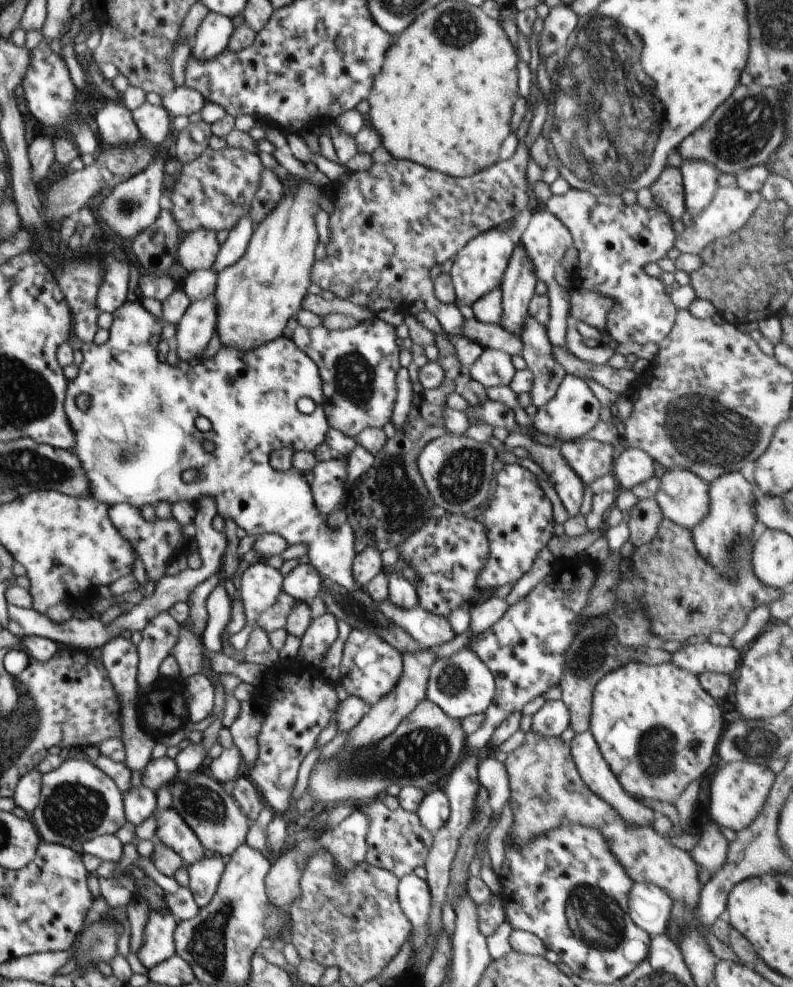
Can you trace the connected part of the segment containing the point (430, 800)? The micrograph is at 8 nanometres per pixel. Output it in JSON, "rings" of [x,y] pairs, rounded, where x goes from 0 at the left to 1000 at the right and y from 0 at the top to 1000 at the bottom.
{"rings":[[[555,799],[536,804],[525,823],[531,834],[546,845],[562,835],[567,824],[565,807]]]}

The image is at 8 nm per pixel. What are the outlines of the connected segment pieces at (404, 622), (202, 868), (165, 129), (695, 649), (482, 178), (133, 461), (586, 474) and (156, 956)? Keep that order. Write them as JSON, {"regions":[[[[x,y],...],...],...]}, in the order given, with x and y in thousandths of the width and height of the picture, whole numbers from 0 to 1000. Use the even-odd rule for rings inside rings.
{"regions":[[[[491,608],[473,611],[491,629],[503,632],[535,658],[544,658],[547,662],[557,652],[573,648],[576,643],[567,627],[545,622],[528,612],[516,617],[506,617]]],[[[261,865],[250,873],[237,877],[237,899],[252,921],[265,916],[267,909],[272,906],[282,878],[280,867],[269,865]]],[[[184,102],[165,112],[165,117],[180,143],[190,148],[202,148],[218,132],[217,118],[204,106],[197,107]]],[[[895,650],[865,653],[847,662],[846,672],[879,686],[885,682],[921,684],[932,676],[936,660],[926,655],[903,655]]],[[[704,71],[699,73],[695,80],[695,92],[692,95],[692,101],[687,101],[682,93],[682,100],[677,105],[677,108],[673,110],[672,119],[670,121],[667,131],[665,133],[665,139],[661,142],[660,146],[649,146],[648,152],[646,152],[644,157],[641,162],[629,162],[627,165],[623,165],[620,168],[612,170],[610,172],[603,173],[600,176],[596,176],[591,179],[569,179],[567,177],[556,175],[555,173],[541,171],[540,169],[532,168],[531,166],[512,162],[512,161],[494,161],[488,165],[470,165],[470,167],[459,173],[444,173],[438,176],[436,182],[434,184],[427,184],[427,187],[424,187],[425,190],[425,203],[421,206],[421,213],[415,217],[414,224],[416,225],[416,241],[415,246],[411,248],[411,259],[404,263],[397,263],[392,272],[392,286],[401,288],[405,294],[416,294],[421,296],[422,300],[431,302],[431,304],[441,304],[456,312],[464,312],[464,314],[472,316],[472,318],[478,317],[482,314],[492,313],[501,315],[515,315],[517,310],[527,304],[532,304],[537,309],[537,312],[550,320],[552,326],[556,328],[556,331],[565,339],[575,339],[576,341],[585,341],[585,327],[586,322],[578,313],[578,310],[574,307],[559,307],[552,304],[552,301],[549,299],[549,292],[546,289],[545,282],[542,281],[542,273],[549,267],[557,267],[565,262],[573,261],[575,256],[579,256],[588,246],[596,241],[600,241],[604,237],[612,236],[618,232],[625,232],[631,228],[648,222],[648,219],[654,215],[658,215],[661,211],[666,211],[667,201],[665,198],[665,166],[670,156],[667,155],[668,148],[676,142],[676,139],[681,137],[683,132],[683,126],[689,124],[689,119],[691,113],[702,113],[701,105],[699,103],[699,87],[704,83]]],[[[156,305],[156,308],[142,316],[142,327],[137,332],[137,342],[127,350],[121,350],[117,345],[115,348],[106,347],[102,352],[106,365],[100,371],[100,377],[96,383],[86,388],[81,413],[84,419],[87,429],[95,438],[95,451],[91,454],[91,458],[96,459],[98,465],[102,466],[102,471],[106,473],[107,482],[115,490],[113,498],[115,503],[126,505],[131,509],[136,510],[134,513],[145,512],[146,510],[161,510],[174,514],[177,516],[182,511],[192,511],[195,513],[198,509],[203,507],[212,507],[216,511],[227,507],[237,507],[243,512],[250,513],[250,509],[255,503],[269,503],[274,511],[274,521],[281,526],[293,525],[300,534],[306,535],[311,541],[327,544],[333,540],[346,540],[353,542],[364,552],[368,551],[387,551],[388,563],[391,564],[391,571],[398,575],[398,578],[411,586],[416,586],[421,590],[430,592],[438,597],[451,597],[448,592],[448,586],[445,585],[445,567],[449,563],[448,559],[448,543],[444,534],[436,529],[430,535],[416,538],[411,524],[398,517],[395,501],[392,497],[392,490],[386,487],[383,481],[375,477],[371,473],[362,477],[349,477],[343,474],[340,463],[346,457],[367,454],[371,457],[396,457],[398,452],[404,452],[410,448],[412,438],[417,435],[414,430],[409,417],[409,398],[406,393],[405,381],[402,380],[402,373],[398,368],[387,360],[383,356],[380,356],[373,348],[362,341],[353,341],[343,347],[333,348],[330,351],[323,352],[320,355],[313,357],[303,357],[290,352],[279,352],[275,358],[264,363],[262,365],[253,367],[251,370],[243,371],[237,379],[232,379],[230,375],[223,372],[213,370],[211,367],[203,367],[199,364],[199,349],[204,343],[204,332],[207,332],[209,326],[207,321],[197,321],[192,319],[178,307],[178,305]],[[101,399],[111,399],[116,403],[113,413],[108,416],[101,415],[96,412],[96,401]],[[387,401],[398,408],[398,414],[393,419],[382,419],[376,416],[373,407],[378,403]],[[250,421],[260,421],[265,426],[266,430],[270,430],[270,460],[267,458],[260,458],[255,453],[257,446],[267,446],[267,435],[261,438],[252,437],[245,426]],[[235,454],[237,454],[237,464],[240,464],[240,458],[247,458],[246,467],[230,466],[235,464]],[[240,476],[248,476],[248,483],[246,488],[232,488],[230,481]]],[[[744,443],[706,450],[709,462],[729,480],[736,490],[747,490],[753,484],[773,480],[777,466],[776,454]]],[[[211,918],[201,923],[188,922],[180,955],[173,966],[175,974],[187,984],[221,967],[218,946],[223,936]]]]}

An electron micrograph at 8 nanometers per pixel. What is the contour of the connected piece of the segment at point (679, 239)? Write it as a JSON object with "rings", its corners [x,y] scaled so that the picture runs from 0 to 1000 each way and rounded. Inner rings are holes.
{"rings":[[[929,186],[919,189],[908,189],[898,205],[887,213],[887,216],[874,222],[871,229],[863,235],[854,237],[851,249],[860,256],[881,258],[895,245],[903,242],[918,242],[928,237],[948,221],[951,214],[957,210],[961,203],[957,195],[941,195]]]}

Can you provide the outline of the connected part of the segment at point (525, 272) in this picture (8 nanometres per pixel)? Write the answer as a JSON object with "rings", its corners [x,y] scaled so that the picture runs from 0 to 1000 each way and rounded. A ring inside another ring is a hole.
{"rings":[[[651,246],[632,290],[634,296],[634,319],[631,330],[641,336],[654,339],[667,319],[667,306],[675,299],[673,290],[678,282],[662,251]]]}

